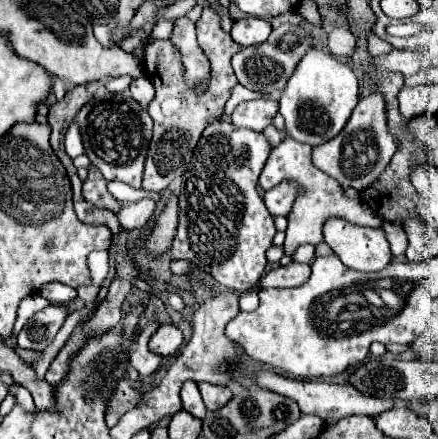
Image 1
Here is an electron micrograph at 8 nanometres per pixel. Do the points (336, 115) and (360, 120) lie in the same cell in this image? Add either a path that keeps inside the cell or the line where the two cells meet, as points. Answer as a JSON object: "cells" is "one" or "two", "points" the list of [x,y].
{"cells":"two","points":[[313,147],[333,140],[345,128],[360,98]]}

